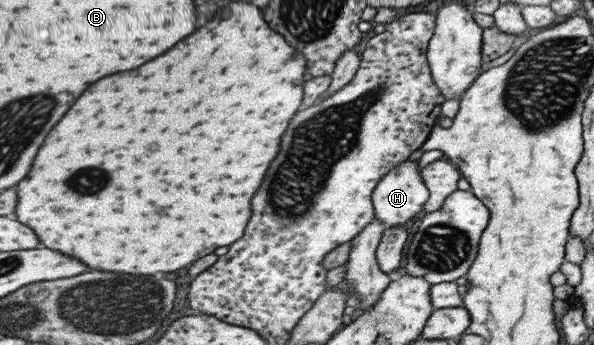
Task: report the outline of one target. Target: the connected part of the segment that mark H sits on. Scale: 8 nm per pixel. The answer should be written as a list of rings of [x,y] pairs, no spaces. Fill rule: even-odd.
[[[405,160],[398,166],[395,166],[388,174],[384,175],[383,180],[372,193],[372,202],[377,218],[386,229],[392,226],[402,226],[411,218],[414,218],[423,210],[423,206],[429,197],[429,190],[423,183],[420,169],[418,169],[418,160]]]

